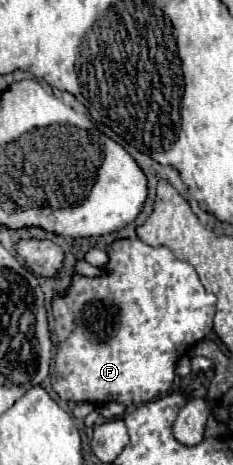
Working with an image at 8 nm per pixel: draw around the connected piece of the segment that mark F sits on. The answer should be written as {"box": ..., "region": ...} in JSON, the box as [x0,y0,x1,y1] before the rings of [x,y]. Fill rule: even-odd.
{"box":[52,239,216,407],"region":[[[120,239],[114,241],[108,247],[110,253],[110,263],[106,265],[110,269],[108,275],[102,277],[82,277],[82,275],[74,275],[72,279],[72,287],[68,291],[66,297],[54,297],[52,301],[52,315],[54,315],[54,327],[56,327],[56,337],[58,337],[58,345],[56,345],[56,367],[52,373],[52,389],[58,393],[60,399],[64,401],[86,401],[86,403],[94,403],[94,405],[106,405],[110,401],[118,401],[126,407],[132,405],[140,405],[146,401],[152,401],[158,397],[164,397],[174,381],[174,369],[176,363],[180,359],[180,353],[184,353],[186,349],[190,349],[196,341],[202,341],[210,331],[212,331],[212,319],[216,313],[216,297],[214,293],[206,291],[194,271],[194,267],[186,261],[180,261],[174,257],[174,253],[166,247],[150,247],[146,243],[142,243],[140,239]]]}

